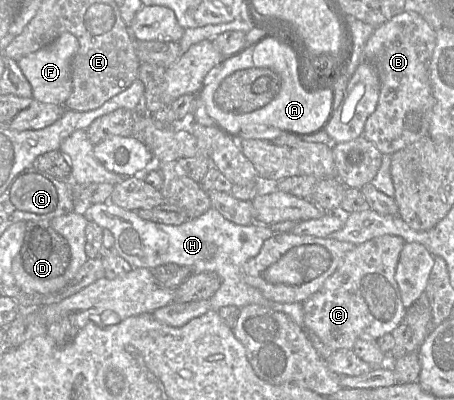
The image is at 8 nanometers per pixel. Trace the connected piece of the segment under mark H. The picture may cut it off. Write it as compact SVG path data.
M110 201L93 204L83 209L87 221L108 229L114 236L113 250L132 268L154 269L165 264L189 267L191 274L214 272L221 281L219 289L209 299L210 310L219 311L226 306L239 309L250 304L267 303L261 292L249 286L243 279L244 264L255 257L263 243L273 235L267 225L253 222L242 226L225 219L211 207L201 216L180 225L166 225L144 220L136 211L126 210Z

